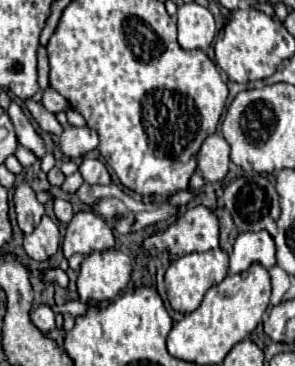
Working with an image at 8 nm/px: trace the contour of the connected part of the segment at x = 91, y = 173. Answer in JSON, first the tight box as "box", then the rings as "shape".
{"box":[79,158,111,184],"shape":[[[85,158],[83,164],[79,166],[79,172],[87,184],[111,184],[111,176],[109,176],[105,164],[99,160]]]}

